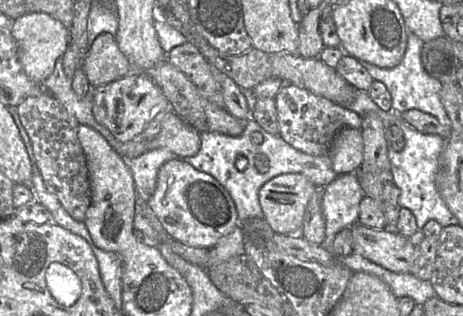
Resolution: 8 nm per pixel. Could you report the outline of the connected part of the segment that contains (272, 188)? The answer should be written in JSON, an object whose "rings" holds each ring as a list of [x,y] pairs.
{"rings":[[[282,174],[259,190],[264,219],[274,233],[298,234],[307,204],[319,188],[302,174]]]}

